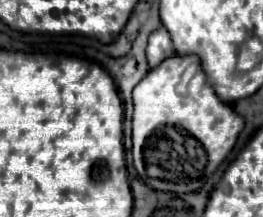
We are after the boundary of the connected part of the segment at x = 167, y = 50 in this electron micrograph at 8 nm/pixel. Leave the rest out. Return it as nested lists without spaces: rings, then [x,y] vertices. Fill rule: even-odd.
[[[158,28],[148,38],[148,48],[146,48],[148,64],[150,64],[150,68],[156,68],[162,60],[166,60],[170,56],[174,56],[174,46],[172,46],[170,34],[166,28]]]

